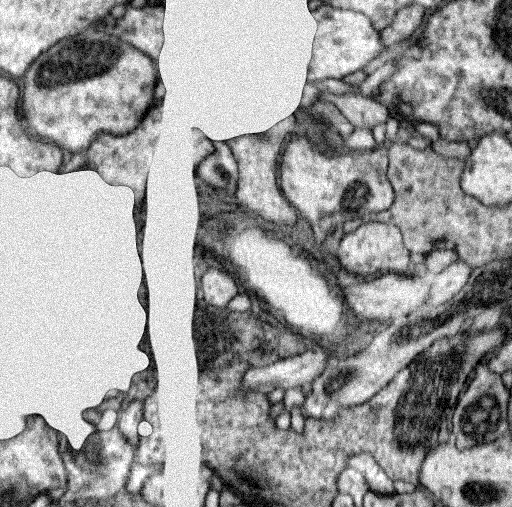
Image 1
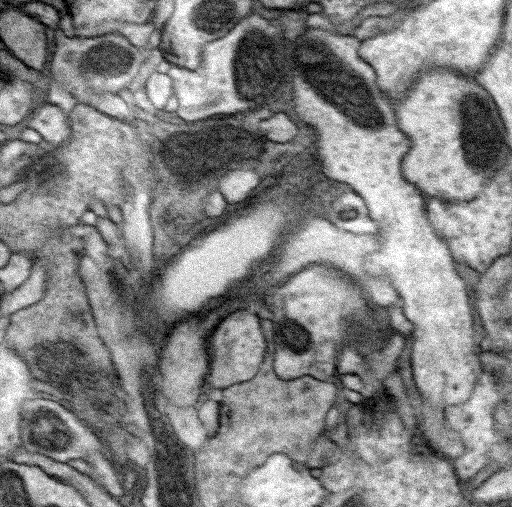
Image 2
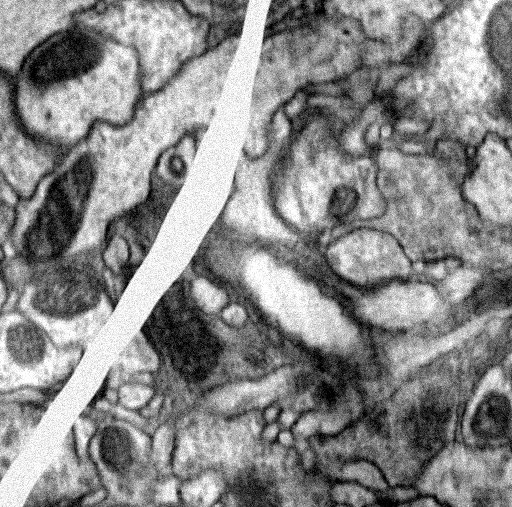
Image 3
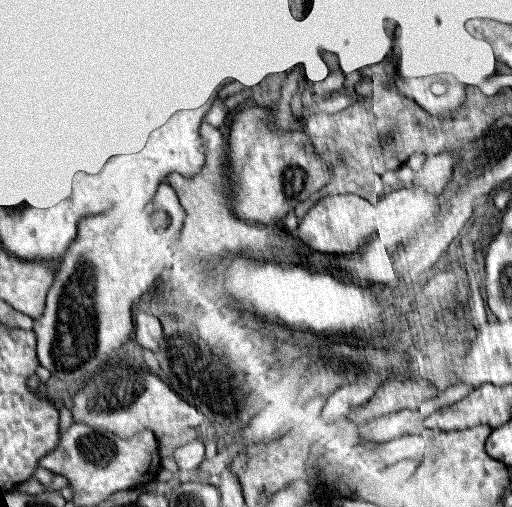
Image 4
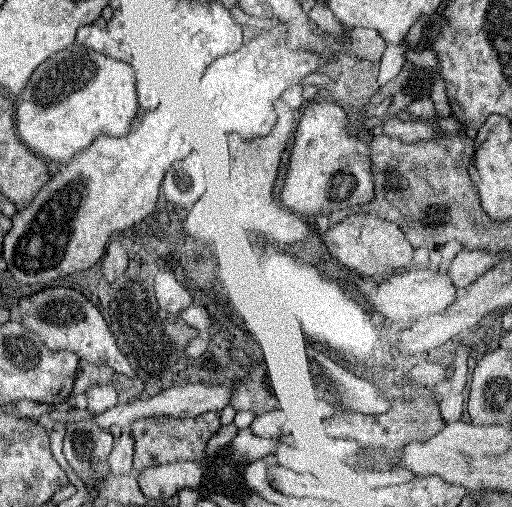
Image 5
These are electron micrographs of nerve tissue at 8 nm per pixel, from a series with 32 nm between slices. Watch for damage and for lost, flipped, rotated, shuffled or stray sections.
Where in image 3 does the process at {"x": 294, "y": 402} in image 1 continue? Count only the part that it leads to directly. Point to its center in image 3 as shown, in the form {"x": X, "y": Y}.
{"x": 288, "y": 417}

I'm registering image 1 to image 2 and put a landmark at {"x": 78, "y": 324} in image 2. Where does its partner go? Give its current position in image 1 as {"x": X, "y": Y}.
{"x": 381, "y": 410}

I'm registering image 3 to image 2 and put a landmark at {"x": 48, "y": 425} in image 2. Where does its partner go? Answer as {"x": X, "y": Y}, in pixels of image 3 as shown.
{"x": 486, "y": 422}

